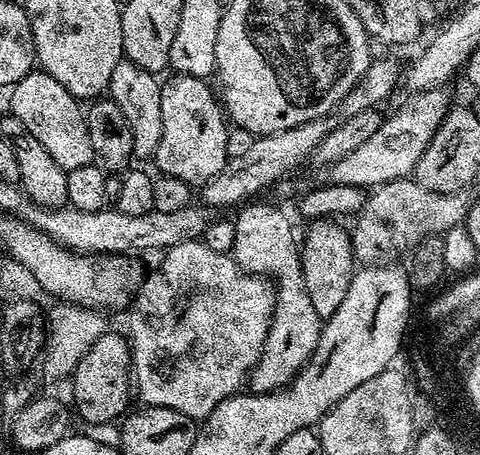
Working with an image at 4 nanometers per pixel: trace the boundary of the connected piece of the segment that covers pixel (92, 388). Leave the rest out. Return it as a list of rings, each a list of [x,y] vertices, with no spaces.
[[[113,331],[101,334],[97,341],[82,355],[81,361],[70,376],[70,383],[72,383],[73,401],[71,401],[71,404],[74,406],[74,409],[74,404],[76,404],[76,409],[80,412],[81,422],[84,425],[106,424],[123,418],[130,409],[130,406],[128,406],[128,393],[130,397],[134,389],[134,382],[132,380],[132,350],[127,336],[120,334],[119,337]]]

